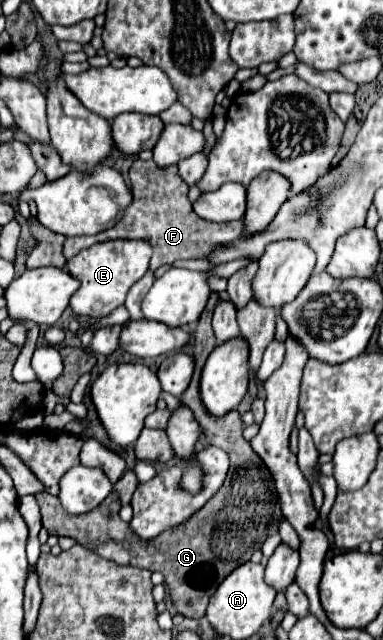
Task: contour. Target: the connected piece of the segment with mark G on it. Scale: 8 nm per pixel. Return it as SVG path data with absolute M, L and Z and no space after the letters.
M211 293L209 303L197 323L195 345L191 353L195 357L195 373L193 373L191 385L181 395L181 401L195 413L195 419L205 431L207 443L221 447L231 457L231 467L223 487L203 505L203 509L199 509L183 525L175 525L175 529L167 529L167 533L161 533L151 541L139 541L139 537L131 533L129 523L121 521L119 517L121 503L115 491L99 507L83 515L67 515L59 499L53 495L43 495L43 499L37 499L43 515L43 527L49 531L49 535L73 537L79 545L85 545L87 549L99 553L101 557L121 565L135 565L141 569L161 571L165 575L165 583L171 587L173 609L191 619L201 619L205 615L209 597L215 593L219 583L235 567L249 561L253 551L259 549L263 541L277 531L277 525L279 525L277 517L281 515L279 499L271 483L269 471L263 465L249 465L245 469L245 459L259 459L259 457L251 449L249 441L243 439L241 415L237 411L231 411L223 417L211 417L203 409L203 403L199 399L199 377L209 353L217 345L211 329L211 313L217 299L219 297Z

